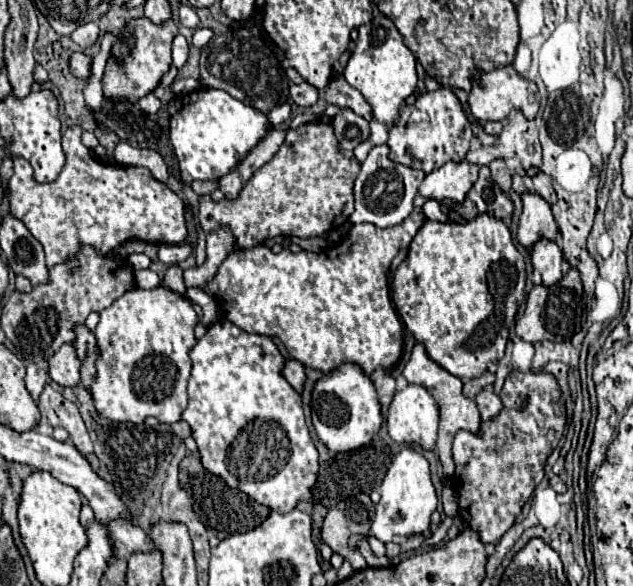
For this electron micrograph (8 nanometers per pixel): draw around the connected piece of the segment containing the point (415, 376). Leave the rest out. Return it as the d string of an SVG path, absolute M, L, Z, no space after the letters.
M415 344L409 362L403 368L403 376L409 384L419 384L423 388L427 388L427 392L435 398L437 408L439 408L439 434L437 434L437 452L443 464L443 474L451 476L455 466L453 466L452 446L455 432L457 430L471 430L475 434L475 430L479 430L481 418L479 418L479 410L475 406L475 402L471 398L465 398L461 392L461 380L453 374L449 374L445 368L441 368L435 360L429 358L427 350L423 344Z

